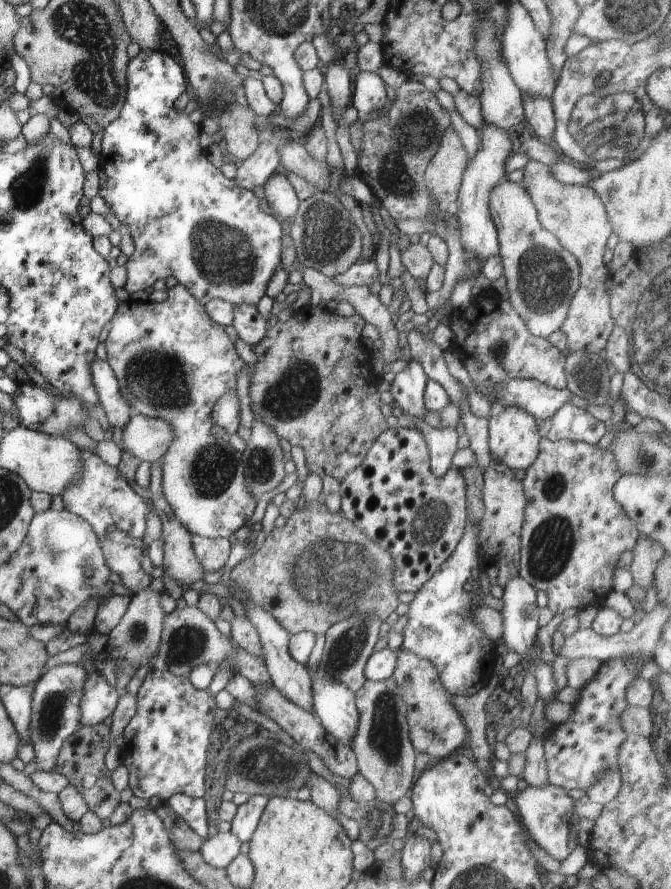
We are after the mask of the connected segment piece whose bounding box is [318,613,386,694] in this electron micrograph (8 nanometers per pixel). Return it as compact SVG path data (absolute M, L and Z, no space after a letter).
M357 613L342 622L333 624L325 632L323 657L318 665L319 674L324 679L346 685L346 688L349 688L355 694L367 681L364 667L370 655L374 652L380 626L384 622L386 621L381 621L377 617L372 619L369 615Z

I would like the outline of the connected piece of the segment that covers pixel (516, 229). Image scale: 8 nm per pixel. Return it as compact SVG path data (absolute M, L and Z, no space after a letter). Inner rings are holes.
M506 180L496 185L489 198L489 211L497 228L499 255L509 291L508 300L535 337L547 338L561 328L567 317L572 297L579 288L580 267L578 261L551 232L542 228L536 207L528 196L528 191L521 184Z

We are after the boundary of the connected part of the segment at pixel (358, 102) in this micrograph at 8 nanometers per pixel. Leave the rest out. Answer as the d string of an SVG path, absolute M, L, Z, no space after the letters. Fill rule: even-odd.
M361 71L356 80L352 93L352 106L361 117L366 117L374 110L380 111L389 102L386 97L386 86L378 72Z

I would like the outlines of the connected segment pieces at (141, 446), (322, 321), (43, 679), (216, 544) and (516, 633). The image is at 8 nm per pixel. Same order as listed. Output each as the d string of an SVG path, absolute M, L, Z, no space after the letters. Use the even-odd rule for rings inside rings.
M132 414L123 428L124 450L141 461L158 462L168 452L174 438L172 425L164 419Z
M310 304L298 309L286 322L277 322L268 329L267 335L258 344L252 348L258 355L258 362L253 368L253 374L250 381L249 396L251 397L251 410L256 419L262 419L268 423L272 430L280 439L285 438L290 444L301 446L305 452L307 468L310 473L316 473L318 476L334 476L342 480L351 470L357 469L362 464L364 457L370 450L371 444L380 436L389 426L386 423L386 417L382 415L380 407L383 405L381 394L377 390L378 384L382 381L373 370L372 351L368 350L361 342L362 328L367 322L358 314L343 317L328 308L315 307Z
M57 664L47 669L35 682L31 705L32 714L29 724L29 742L35 750L34 761L37 771L52 772L57 765L57 756L64 740L81 727L81 698L89 674L78 664Z
M192 535L191 539L196 558L205 571L221 571L226 566L232 549L228 539L209 539L198 535Z
M520 576L511 578L503 586L502 602L504 602L504 605L500 611L503 618L501 640L505 642L505 645L510 650L523 656L523 663L525 666L534 671L537 680L537 693L547 704L555 700L557 688L554 677L552 676L551 664L541 662L540 659L540 643L536 636L539 629L538 615L540 614L541 608L536 604L536 592L537 590L533 586L530 586L530 584Z

